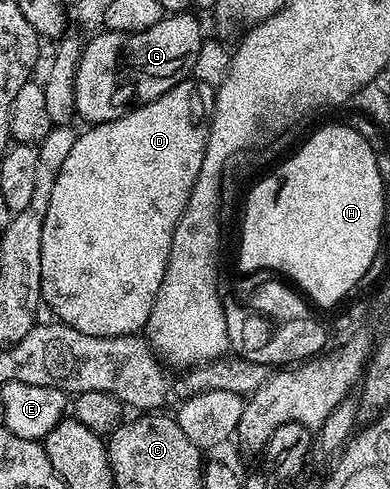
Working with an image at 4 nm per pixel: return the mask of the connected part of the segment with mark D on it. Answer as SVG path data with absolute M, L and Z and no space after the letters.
M191 77L177 83L169 93L156 101L124 113L124 117L87 126L87 131L83 130L79 134L76 145L72 145L72 153L68 153L64 166L56 177L56 185L52 185L52 201L48 201L48 217L44 217L44 233L40 237L40 273L45 306L50 306L58 314L55 316L72 329L88 333L92 337L116 337L137 335L145 328L152 313L152 305L156 301L156 293L162 284L164 269L168 265L168 253L172 249L172 233L176 229L176 221L180 221L180 213L184 213L188 205L192 185L196 185L196 177L200 173L200 161L204 161L210 117L214 113L214 93L213 86L209 87L208 84L201 83L197 77Z

